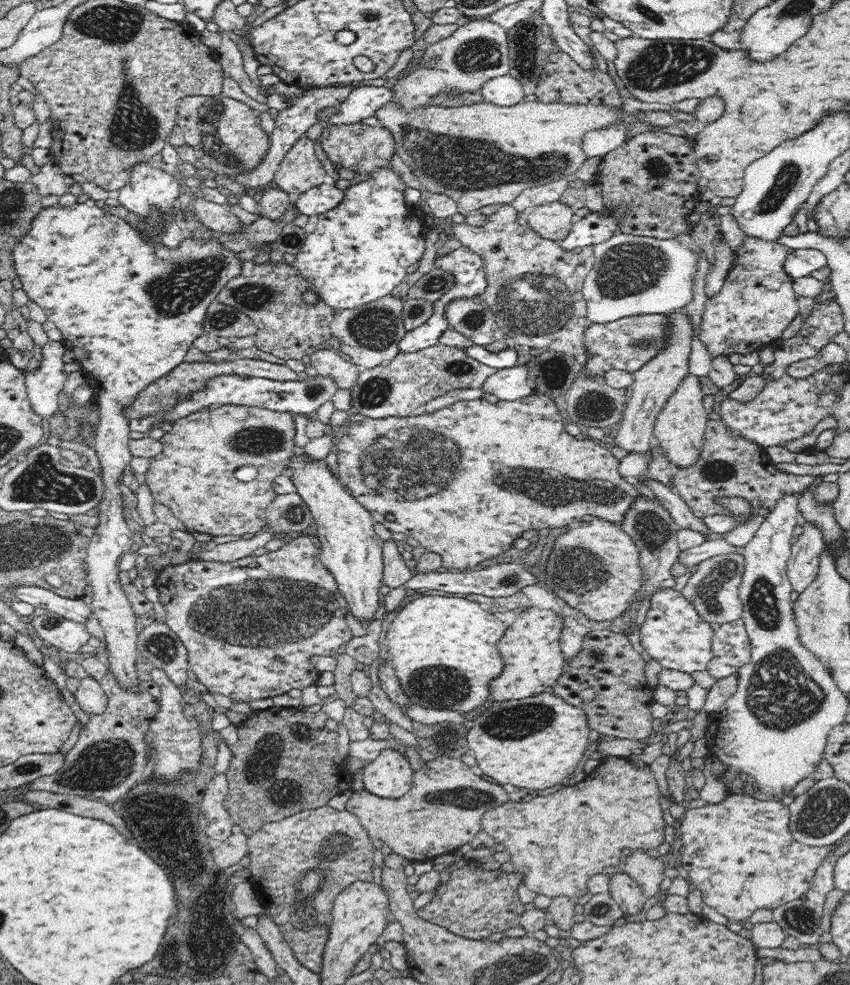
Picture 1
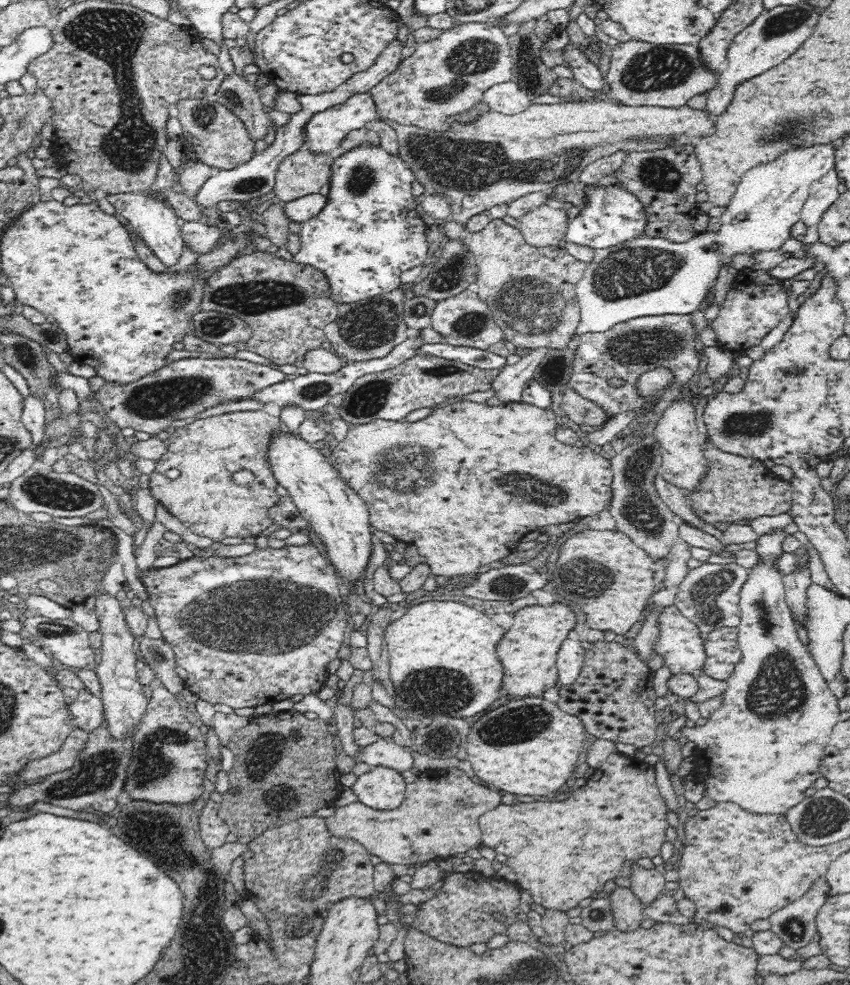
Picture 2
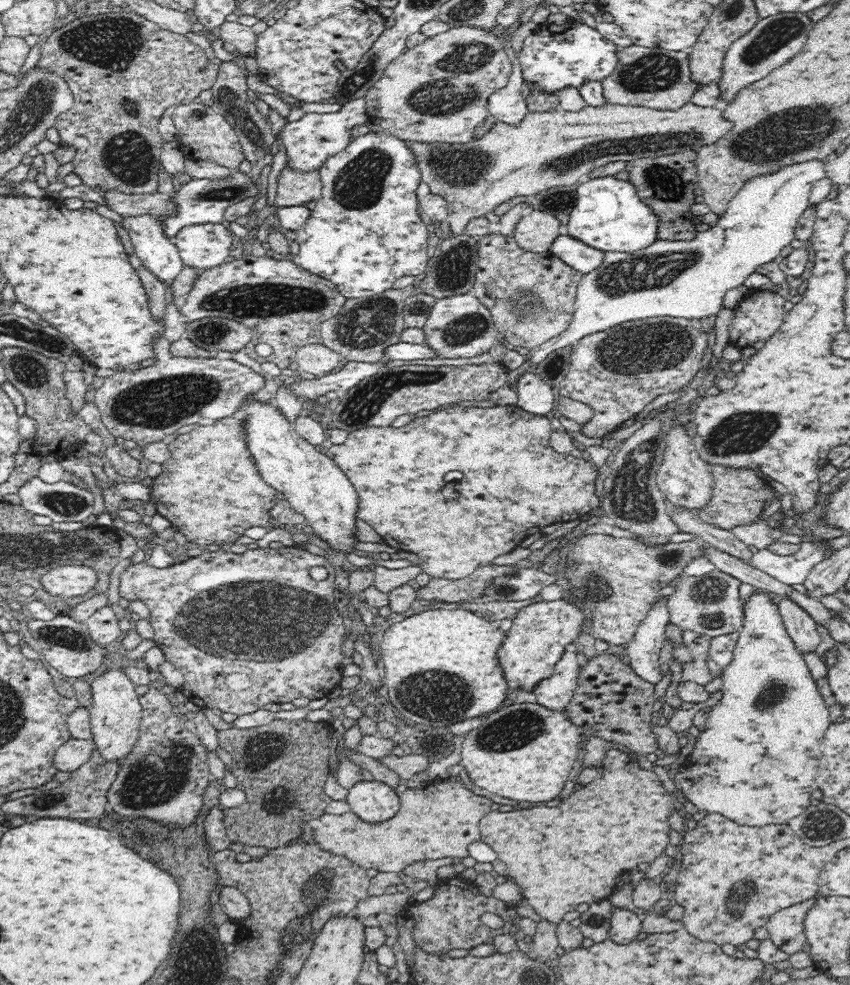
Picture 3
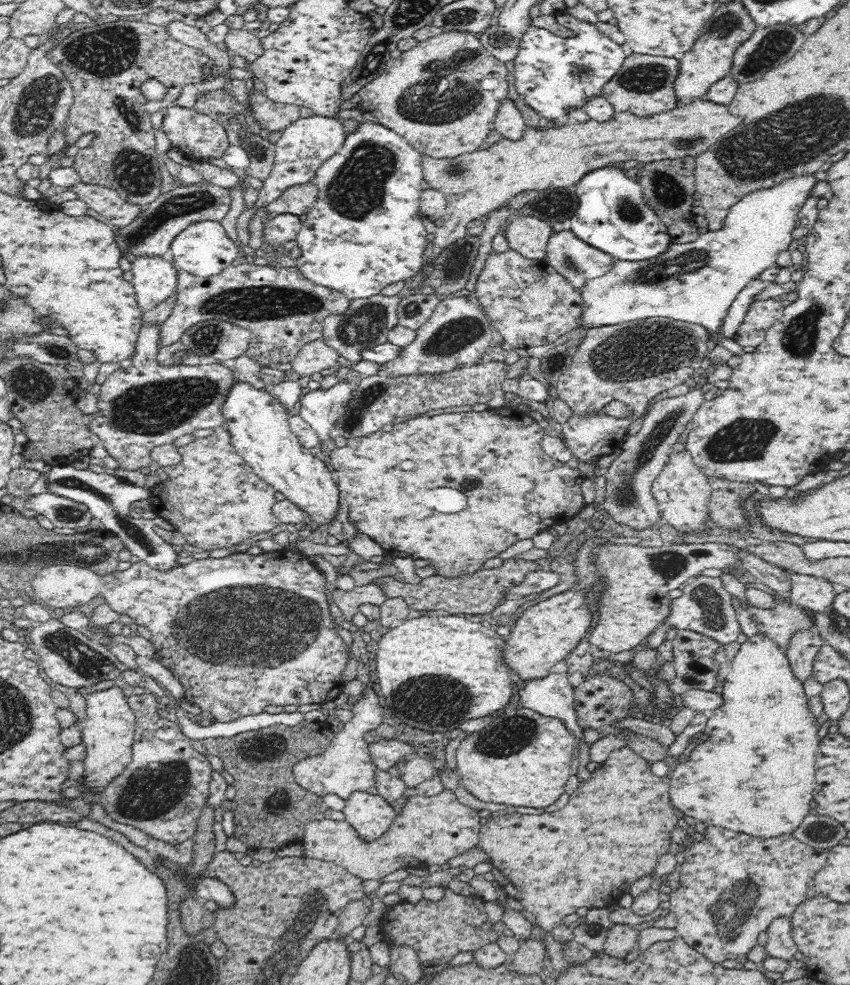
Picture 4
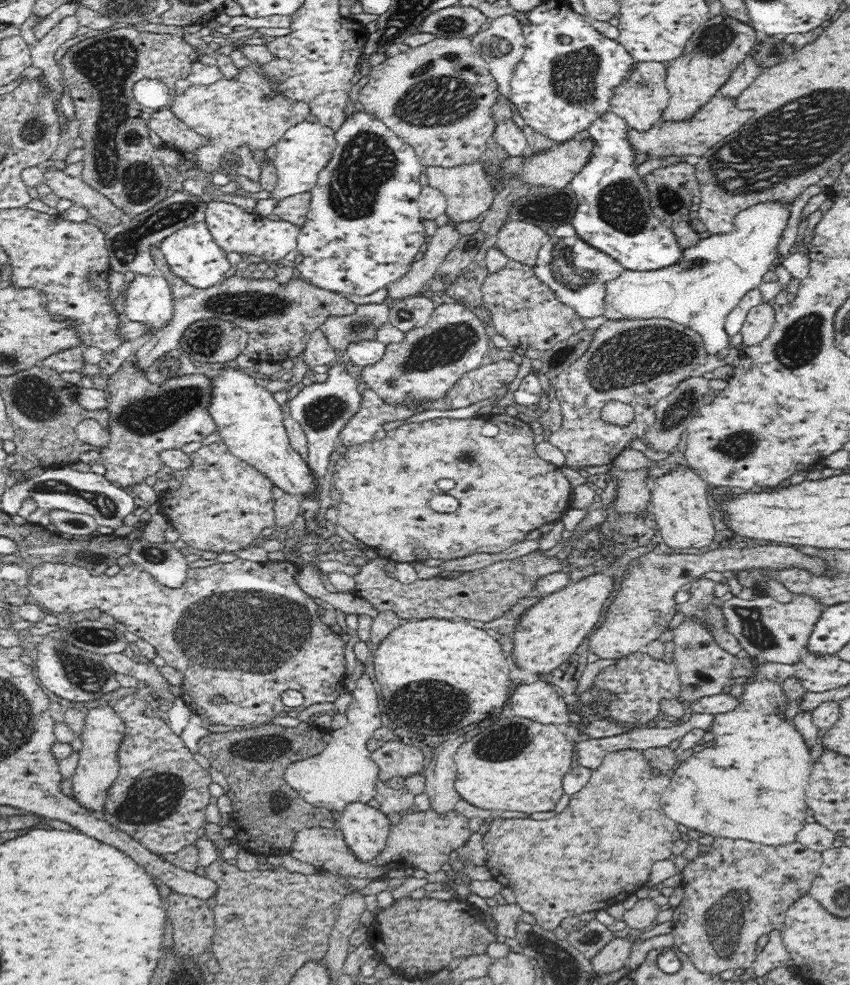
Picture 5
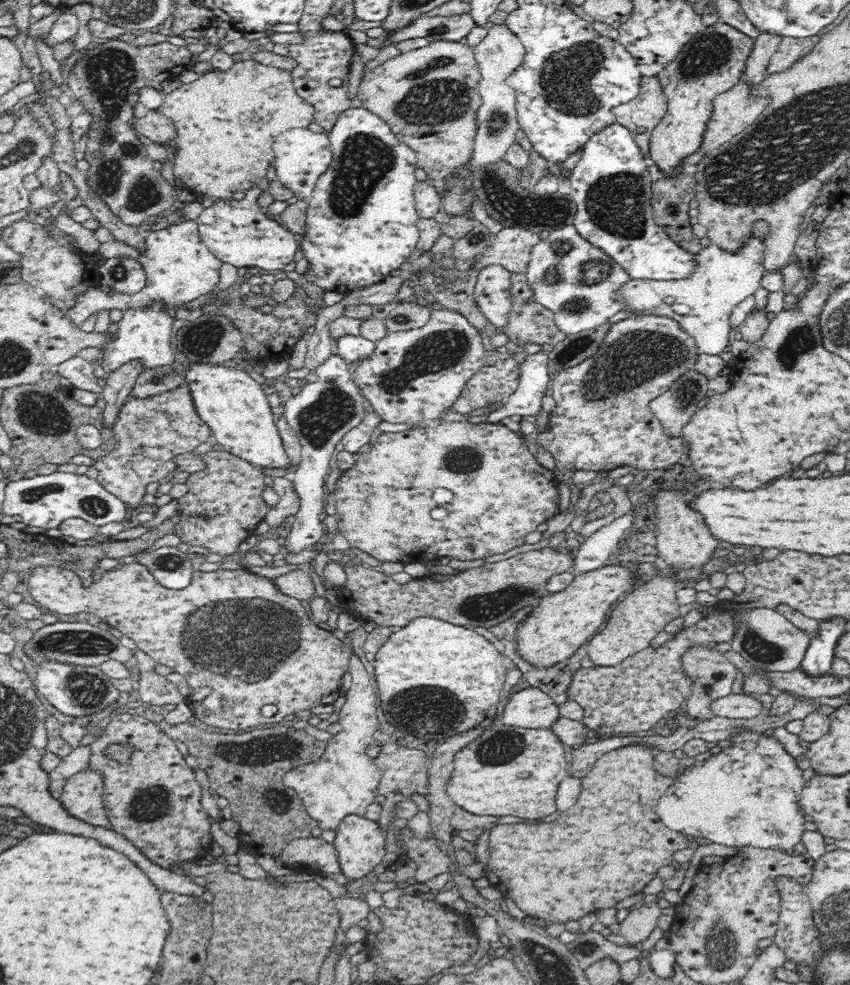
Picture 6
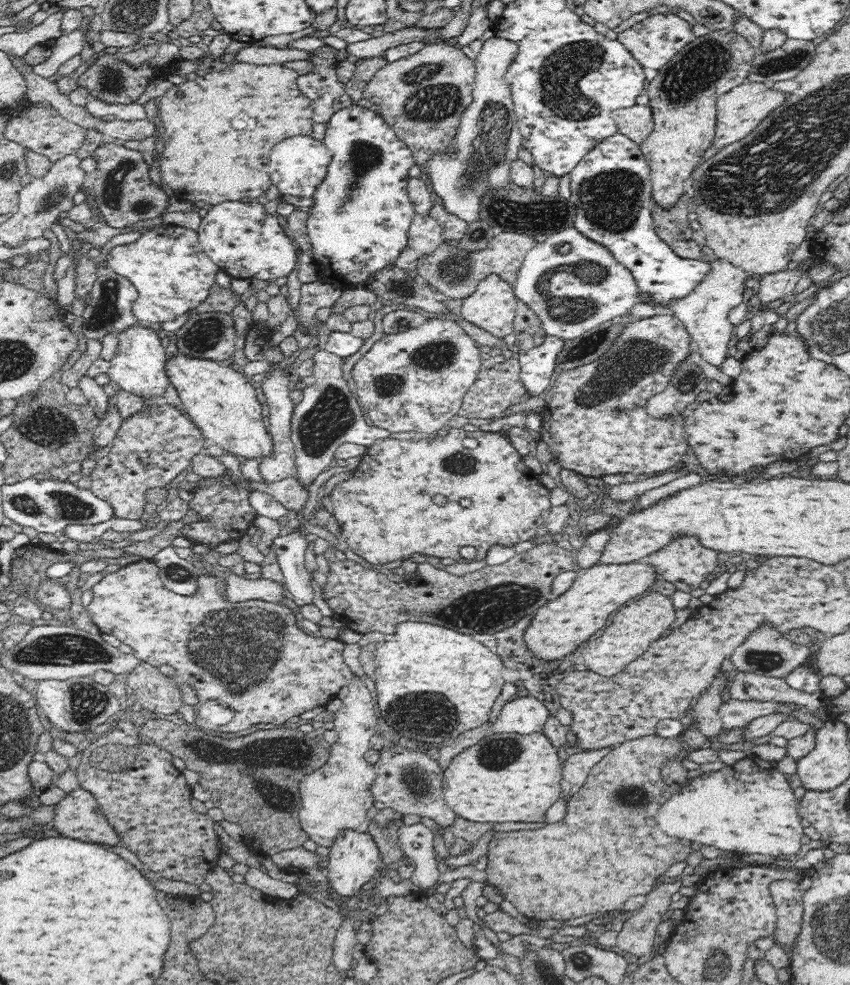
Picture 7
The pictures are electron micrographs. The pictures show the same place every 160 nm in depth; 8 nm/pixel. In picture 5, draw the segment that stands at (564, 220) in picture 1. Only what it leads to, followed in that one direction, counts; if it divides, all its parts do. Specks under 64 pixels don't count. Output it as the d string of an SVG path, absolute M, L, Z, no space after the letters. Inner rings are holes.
M507 220L501 226L494 246L502 251L508 260L532 267L541 244L547 239L547 232L540 230L538 226L532 226L532 223Z

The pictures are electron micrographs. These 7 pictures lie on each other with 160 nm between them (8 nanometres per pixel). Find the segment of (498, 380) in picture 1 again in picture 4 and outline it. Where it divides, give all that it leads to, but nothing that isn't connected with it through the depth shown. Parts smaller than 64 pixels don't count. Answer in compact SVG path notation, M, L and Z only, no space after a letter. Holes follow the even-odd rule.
M813 175L788 178L768 190L751 192L740 199L726 215L724 228L709 231L690 242L673 242L668 250L654 259L638 262L615 259L613 267L604 275L590 279L581 292L583 298L582 324L588 328L611 326L640 319L664 317L675 321L692 323L704 327L708 336L731 353L743 353L736 339L721 334L723 318L738 293L752 280L756 280L767 268L774 267L782 250L794 247L793 231L798 214L808 194L816 184Z

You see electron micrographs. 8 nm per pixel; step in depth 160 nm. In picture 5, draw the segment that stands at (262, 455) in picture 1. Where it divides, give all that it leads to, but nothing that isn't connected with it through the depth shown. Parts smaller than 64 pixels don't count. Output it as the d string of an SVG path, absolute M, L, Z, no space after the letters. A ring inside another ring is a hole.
M222 441L214 442L210 446L202 446L200 450L189 456L192 465L188 469L171 472L174 479L181 482L180 490L166 490L158 501L161 513L169 518L171 525L179 532L180 540L186 541L187 545L198 550L210 550L218 554L236 553L252 546L260 538L260 531L263 528L277 526L273 510L276 501L271 492L274 484L262 472L233 456Z

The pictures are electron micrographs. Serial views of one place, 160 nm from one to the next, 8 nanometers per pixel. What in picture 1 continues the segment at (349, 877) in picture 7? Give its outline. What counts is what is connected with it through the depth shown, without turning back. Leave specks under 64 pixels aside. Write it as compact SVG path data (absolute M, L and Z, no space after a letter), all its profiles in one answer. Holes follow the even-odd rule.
M383 750L363 768L363 788L383 799L399 799L412 788L413 776L402 753Z

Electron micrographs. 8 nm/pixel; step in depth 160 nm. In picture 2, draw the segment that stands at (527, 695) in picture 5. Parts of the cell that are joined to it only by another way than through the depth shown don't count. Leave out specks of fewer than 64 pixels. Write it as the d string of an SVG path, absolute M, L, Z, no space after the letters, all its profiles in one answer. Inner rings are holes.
M566 639L559 648L556 661L558 680L554 684L554 689L558 694L561 688L574 684L580 676L584 666L585 651L579 643Z

